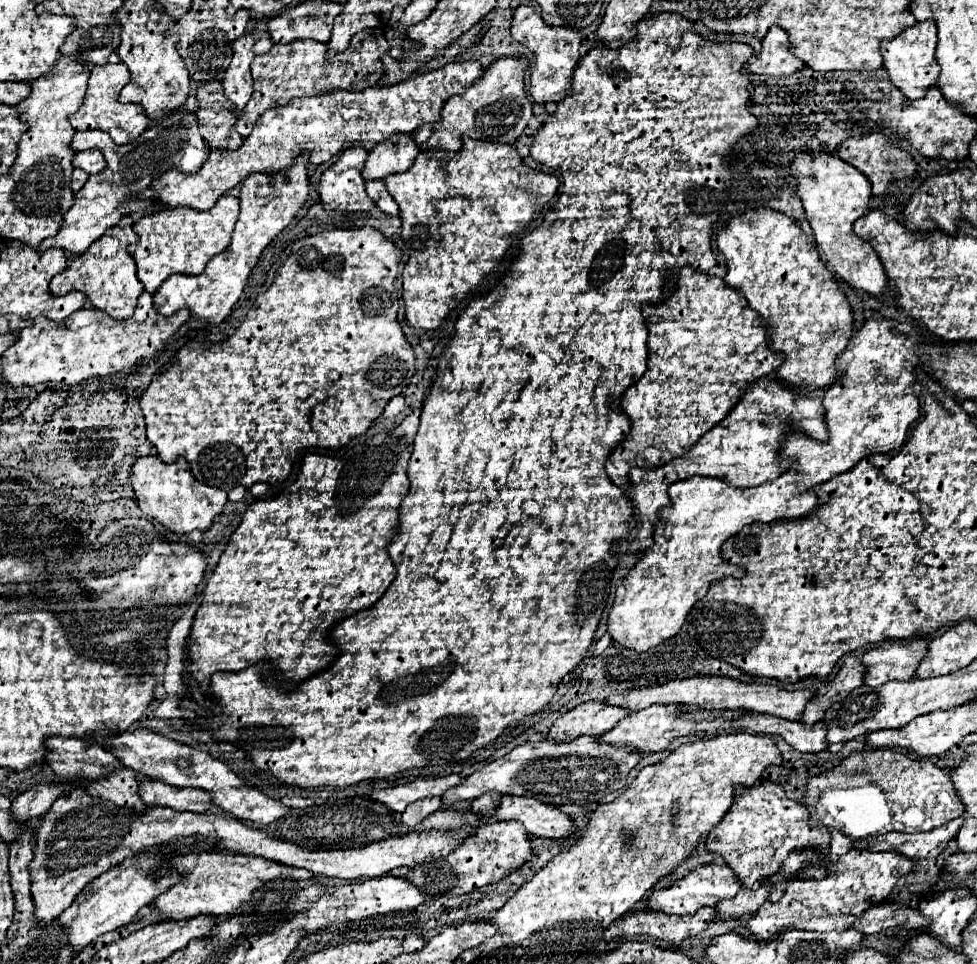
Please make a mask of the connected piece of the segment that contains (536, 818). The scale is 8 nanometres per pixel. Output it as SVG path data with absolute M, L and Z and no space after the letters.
M503 796L493 820L519 820L527 828L529 834L545 836L545 838L567 838L579 830L575 826L575 820L571 816L559 812L557 806L543 804L537 798L525 798L525 796Z

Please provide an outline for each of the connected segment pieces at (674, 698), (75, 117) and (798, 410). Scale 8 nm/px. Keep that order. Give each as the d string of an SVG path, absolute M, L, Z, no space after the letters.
M693 676L685 680L671 680L661 686L645 688L639 692L631 692L625 696L610 696L605 699L613 706L623 706L627 710L643 710L653 704L685 704L689 708L707 708L707 710L749 710L749 712L763 712L763 714L773 714L785 720L801 720L801 712L805 702L811 698L811 690L783 690L777 686L763 686L763 684L749 684L741 680L733 680L729 676Z
M123 62L119 64L107 64L107 66L95 66L91 70L89 76L89 88L87 94L83 98L83 104L79 106L79 110L75 114L69 116L69 122L75 130L105 130L109 132L109 136L113 138L115 144L127 144L137 140L145 128L149 128L151 120L147 120L147 116L143 114L143 106L135 106L135 104L121 104L119 92L121 88L129 82L129 70Z
M759 378L751 384L747 384L747 390L743 398L733 406L733 410L707 434L701 436L701 440L679 458L673 458L671 462L659 466L659 468L631 468L629 478L631 487L625 491L626 496L639 508L641 516L649 518L643 522L637 538L629 544L629 552L637 554L641 550L647 550L653 546L653 528L657 524L657 514L661 508L667 508L671 504L669 500L669 486L677 480L685 480L689 476L711 476L711 478L727 478L727 482L747 488L747 486L759 486L763 482L775 480L779 474L783 474L789 468L789 462L779 462L779 446L783 440L783 434L789 428L797 428L805 432L811 438L827 440L827 428L823 422L823 390L813 390L807 394L801 394L799 388L791 388L779 380L771 382L767 378Z

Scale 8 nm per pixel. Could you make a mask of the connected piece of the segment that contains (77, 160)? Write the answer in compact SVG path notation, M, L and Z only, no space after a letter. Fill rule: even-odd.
M83 150L83 152L75 152L73 166L85 170L87 174L97 174L105 168L105 158L99 150Z

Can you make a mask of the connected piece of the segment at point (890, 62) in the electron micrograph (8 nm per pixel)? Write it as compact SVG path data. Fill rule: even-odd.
M931 18L925 20L925 22L917 22L915 26L905 28L893 40L883 40L883 46L881 46L883 66L887 68L891 82L909 100L923 98L925 90L935 86L935 82L939 78L939 64L935 60L935 46L937 46L937 26Z

